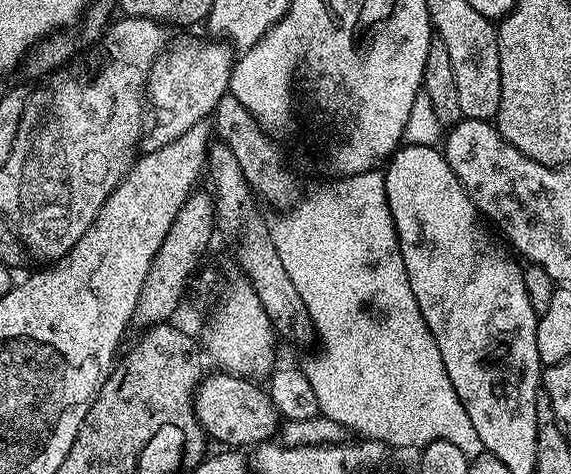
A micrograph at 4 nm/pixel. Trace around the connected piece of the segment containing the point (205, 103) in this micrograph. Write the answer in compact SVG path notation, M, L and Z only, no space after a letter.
M183 37L160 56L147 76L146 100L159 109L159 126L151 133L151 145L158 147L173 143L199 121L209 117L209 113L220 108L224 97L231 88L232 50L219 45L206 45L199 37Z

